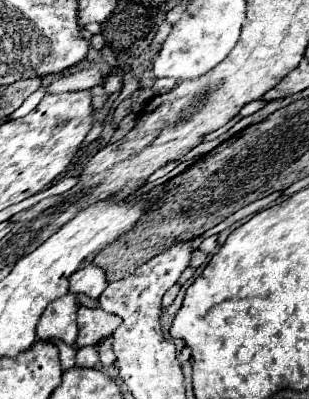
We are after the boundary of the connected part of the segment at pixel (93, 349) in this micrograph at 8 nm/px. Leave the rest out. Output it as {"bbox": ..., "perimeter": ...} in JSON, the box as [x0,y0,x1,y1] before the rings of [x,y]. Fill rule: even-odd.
{"bbox":[77,346,99,368],"perimeter":[[[85,346],[77,350],[77,366],[81,368],[95,368],[99,364],[99,348],[97,346]]]}

